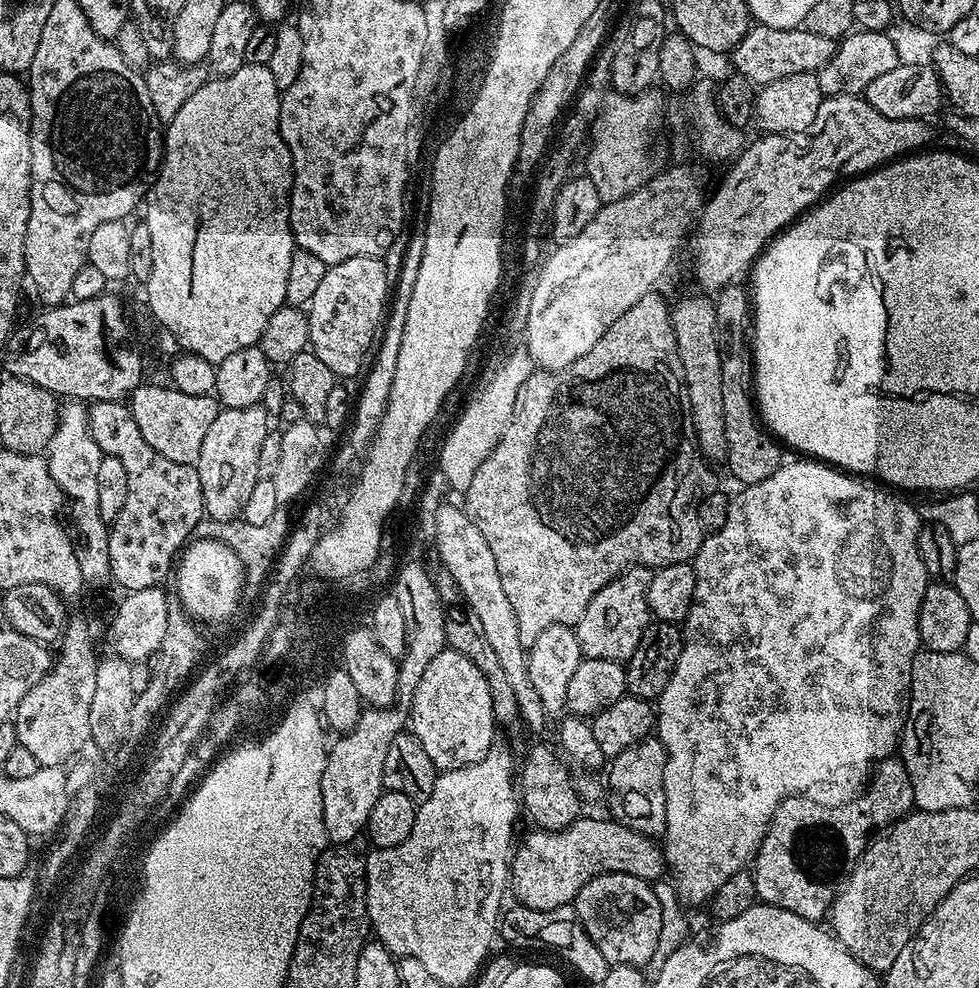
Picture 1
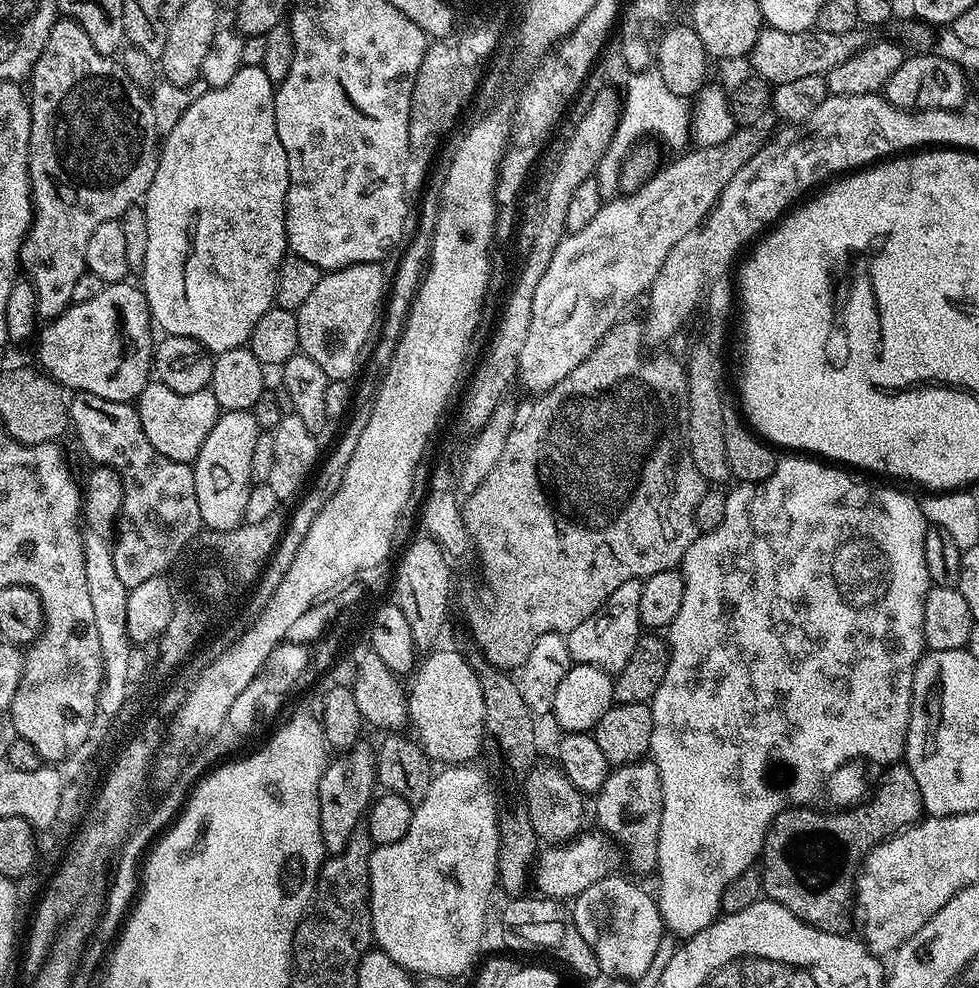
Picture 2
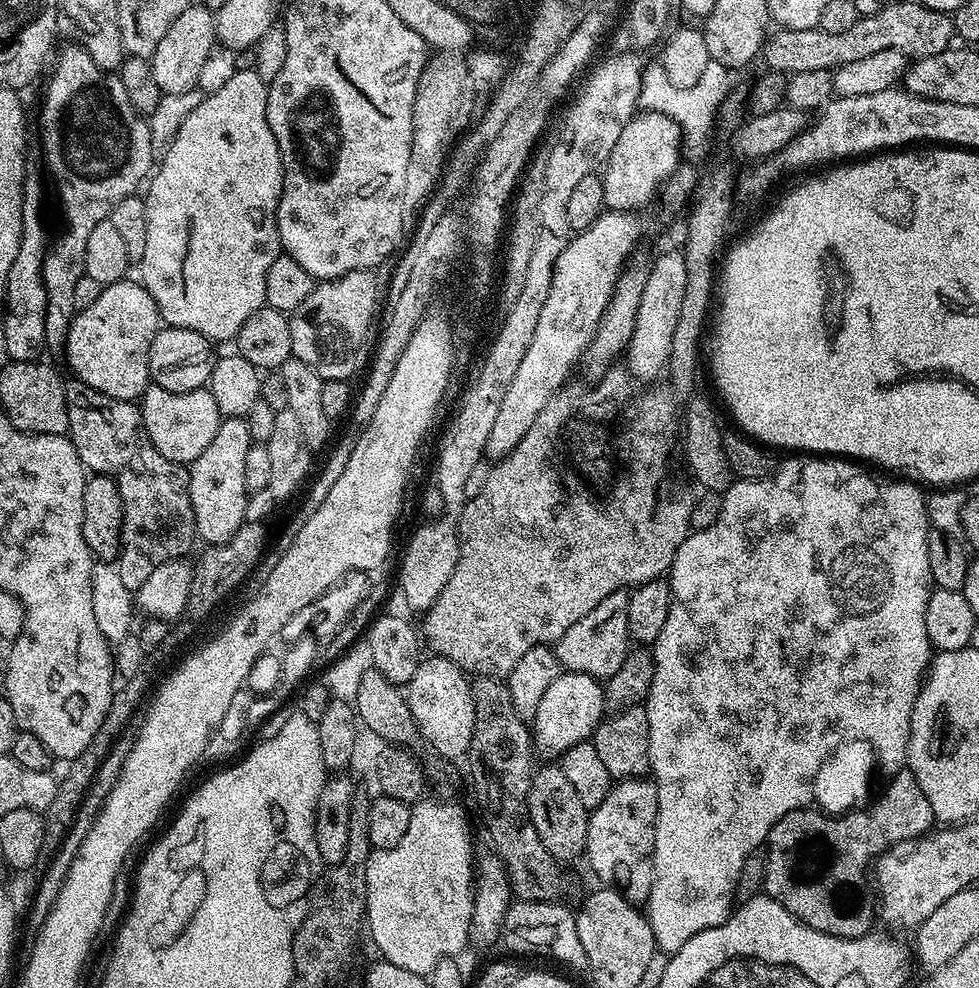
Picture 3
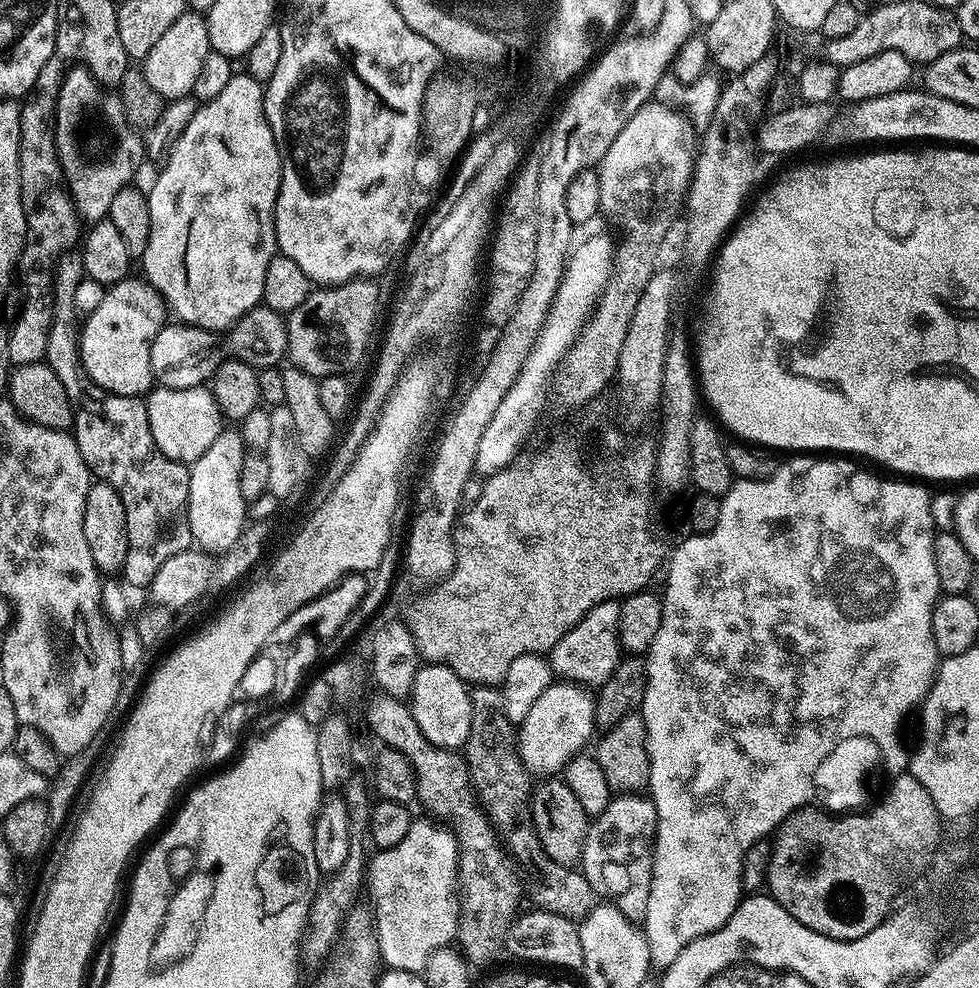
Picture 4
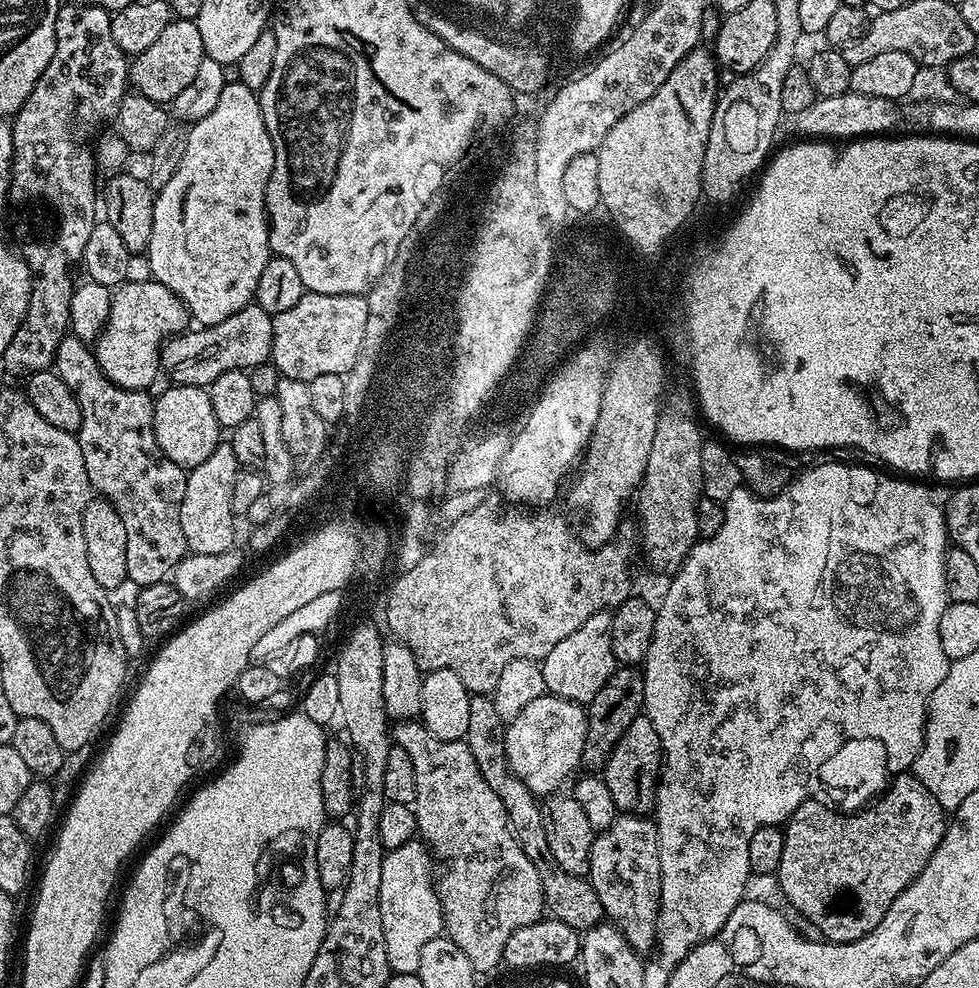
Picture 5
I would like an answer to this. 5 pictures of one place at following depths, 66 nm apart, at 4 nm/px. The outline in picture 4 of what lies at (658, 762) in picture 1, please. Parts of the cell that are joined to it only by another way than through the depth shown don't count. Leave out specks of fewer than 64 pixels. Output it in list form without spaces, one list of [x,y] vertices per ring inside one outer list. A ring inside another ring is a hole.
[[[616,794],[613,795],[610,806],[598,814],[588,825],[588,833],[586,834],[586,842],[582,850],[582,858],[579,867],[584,873],[586,882],[590,882],[590,886],[595,890],[597,897],[601,901],[611,902],[615,904],[618,910],[622,910],[622,904],[616,904],[622,898],[624,888],[630,888],[634,884],[644,884],[646,882],[646,872],[652,872],[652,864],[632,864],[626,860],[626,854],[634,854],[634,814],[656,814],[654,802],[644,794]]]

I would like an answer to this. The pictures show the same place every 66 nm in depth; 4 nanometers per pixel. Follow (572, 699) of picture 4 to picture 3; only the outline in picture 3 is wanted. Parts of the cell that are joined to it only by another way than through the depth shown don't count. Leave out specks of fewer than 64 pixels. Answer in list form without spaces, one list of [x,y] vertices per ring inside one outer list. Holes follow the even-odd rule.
[[[561,671],[560,676],[554,678],[550,690],[546,690],[545,697],[542,698],[542,702],[536,707],[535,713],[530,720],[530,731],[535,751],[539,755],[541,752],[544,756],[559,758],[575,744],[585,743],[595,733],[596,725],[601,723],[605,719],[605,716],[603,683],[595,680],[590,674]]]

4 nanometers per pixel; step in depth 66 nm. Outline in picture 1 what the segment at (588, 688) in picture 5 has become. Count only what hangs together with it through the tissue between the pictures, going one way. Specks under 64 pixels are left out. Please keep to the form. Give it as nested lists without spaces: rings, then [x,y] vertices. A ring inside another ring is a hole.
[[[630,568],[621,576],[615,576],[610,583],[602,586],[602,590],[598,590],[598,594],[594,594],[594,598],[590,598],[586,614],[582,614],[582,618],[574,625],[581,657],[621,662],[631,658],[650,623],[648,587],[652,574],[653,569],[650,568]]]

